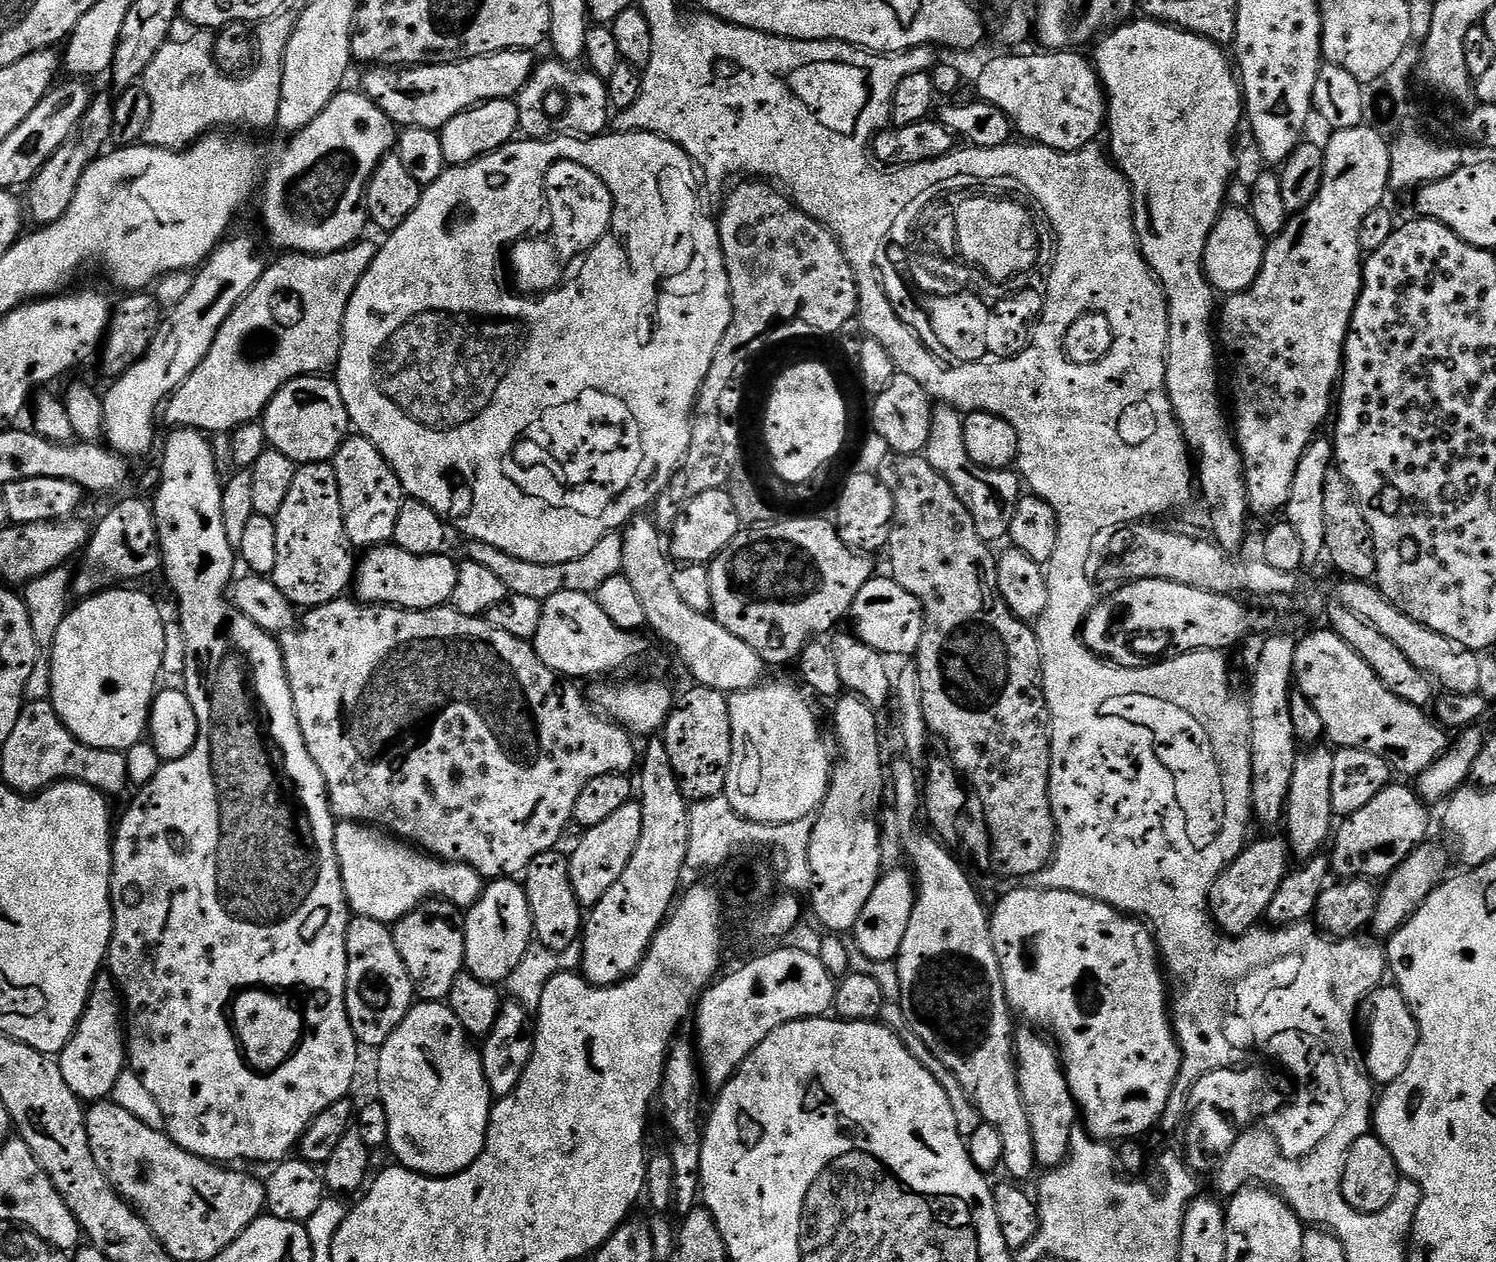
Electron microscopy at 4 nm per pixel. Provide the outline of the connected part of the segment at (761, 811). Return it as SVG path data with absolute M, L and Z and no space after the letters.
M761 682L745 692L728 696L732 727L732 757L723 796L739 816L759 824L794 822L813 815L824 802L830 783L828 748L820 737L820 724L804 696L792 684Z

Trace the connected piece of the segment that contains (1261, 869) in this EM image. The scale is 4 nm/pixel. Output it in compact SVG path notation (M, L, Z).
M1268 834L1265 840L1256 840L1245 846L1231 866L1220 875L1208 897L1208 907L1217 927L1227 936L1240 936L1257 927L1267 917L1270 902L1278 894L1284 877L1290 871L1290 849L1283 835Z

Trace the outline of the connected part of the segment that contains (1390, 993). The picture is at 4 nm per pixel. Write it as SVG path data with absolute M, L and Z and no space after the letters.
M1381 986L1375 992L1369 992L1367 1000L1362 1005L1362 1032L1368 1035L1368 1052L1366 1048L1367 1073L1377 1085L1387 1086L1406 1070L1406 1062L1410 1062L1410 1054L1414 1054L1416 1043L1420 1037L1420 1031L1416 1020L1412 1016L1412 1007L1406 1002L1406 998L1400 989L1395 986Z

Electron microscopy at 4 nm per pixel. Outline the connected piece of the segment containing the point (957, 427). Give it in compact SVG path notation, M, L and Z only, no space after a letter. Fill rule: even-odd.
M937 403L932 410L930 422L930 438L923 455L950 482L950 486L962 498L966 510L976 523L976 529L982 539L989 542L1004 540L1010 530L1010 522L1014 522L1014 510L1022 495L1022 480L1015 471L1002 468L983 468L970 458L970 450L966 450L964 437L964 416L951 404Z

